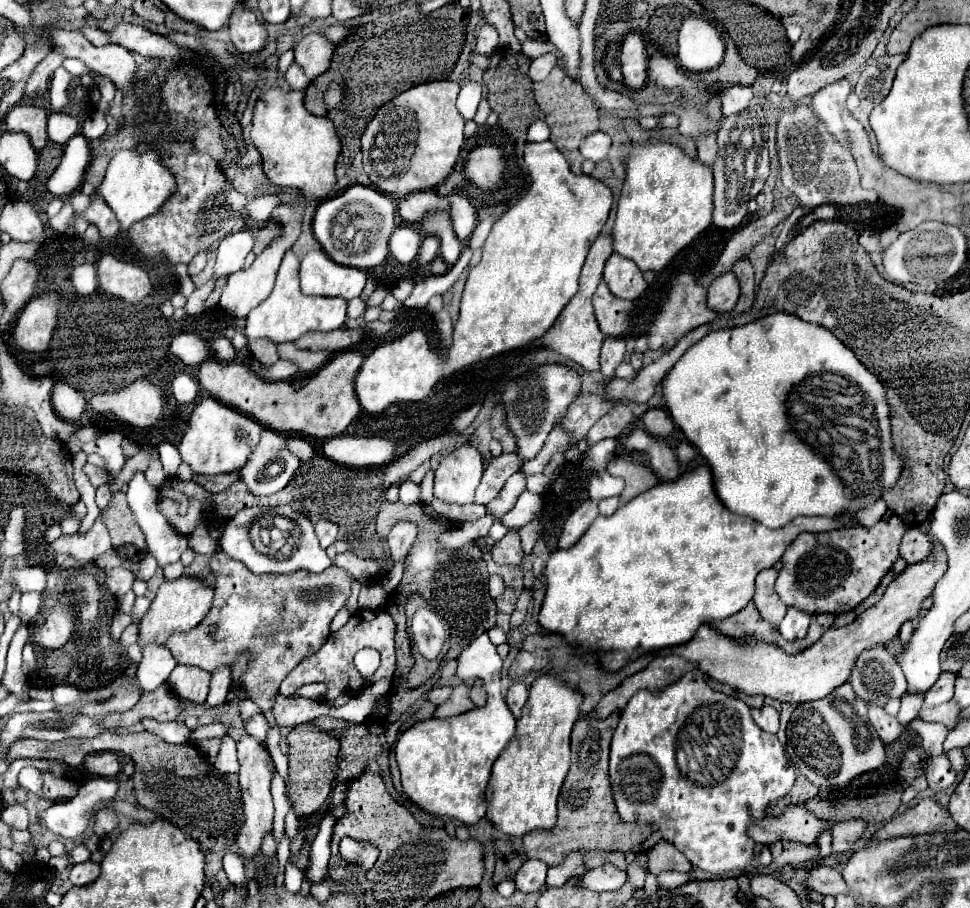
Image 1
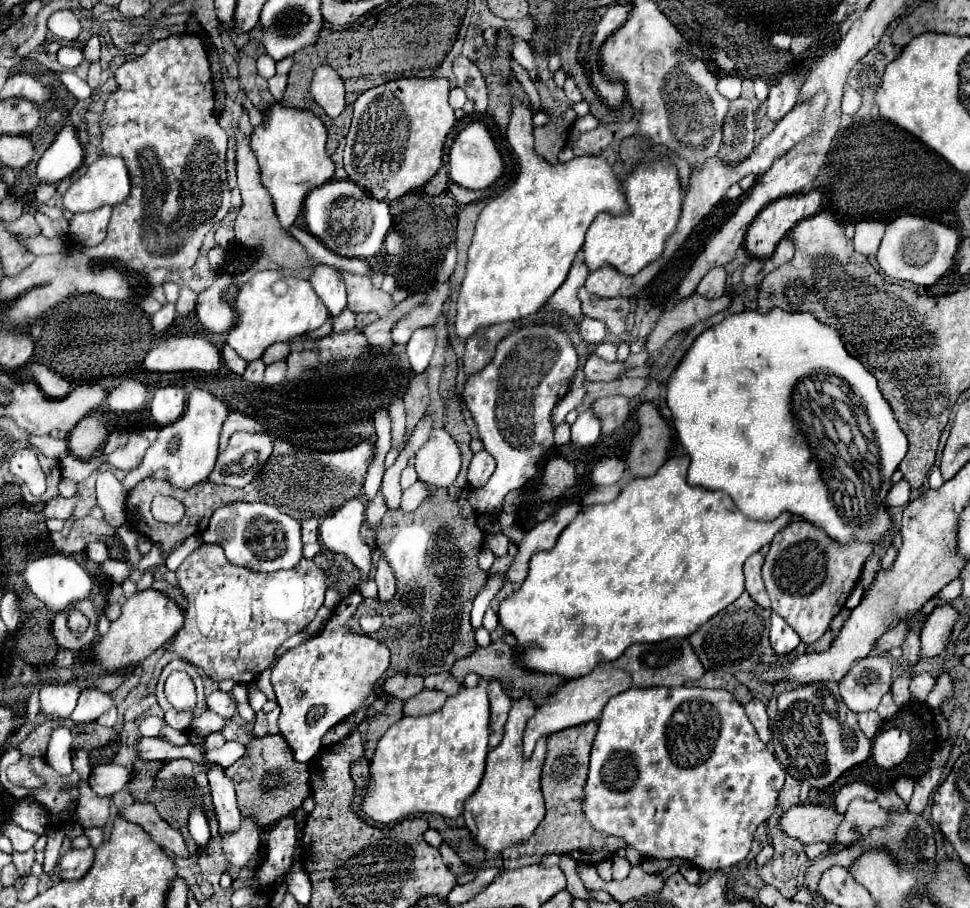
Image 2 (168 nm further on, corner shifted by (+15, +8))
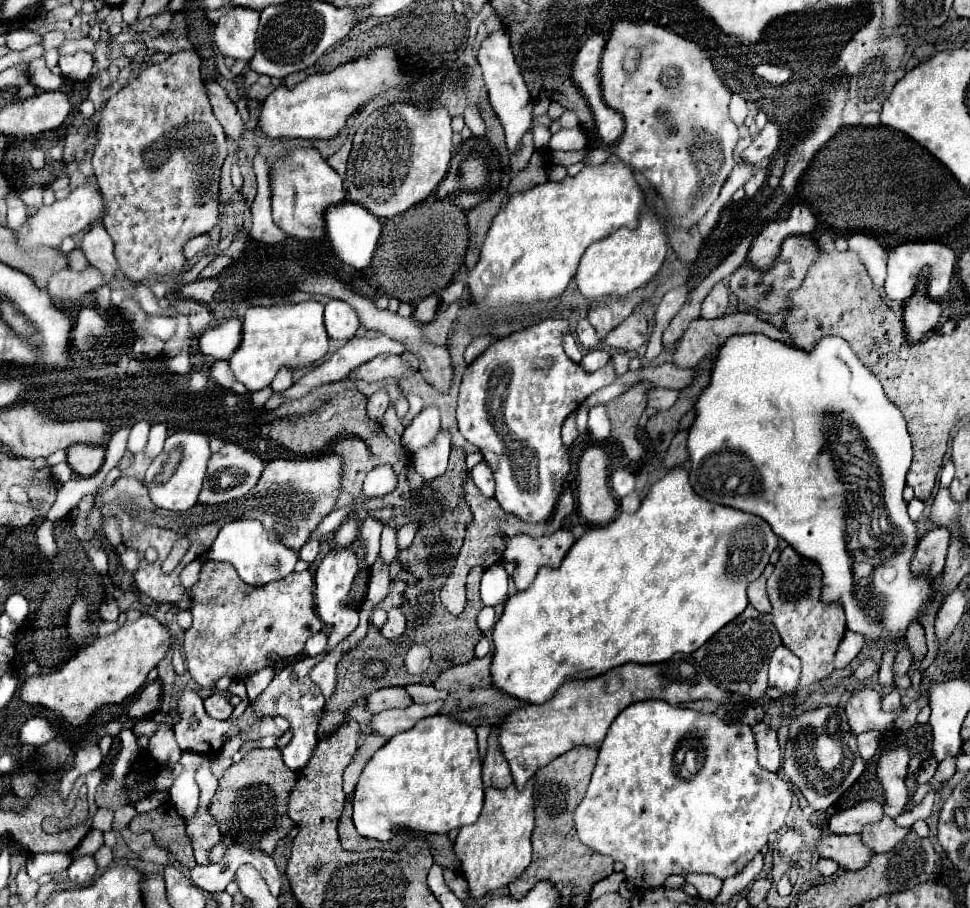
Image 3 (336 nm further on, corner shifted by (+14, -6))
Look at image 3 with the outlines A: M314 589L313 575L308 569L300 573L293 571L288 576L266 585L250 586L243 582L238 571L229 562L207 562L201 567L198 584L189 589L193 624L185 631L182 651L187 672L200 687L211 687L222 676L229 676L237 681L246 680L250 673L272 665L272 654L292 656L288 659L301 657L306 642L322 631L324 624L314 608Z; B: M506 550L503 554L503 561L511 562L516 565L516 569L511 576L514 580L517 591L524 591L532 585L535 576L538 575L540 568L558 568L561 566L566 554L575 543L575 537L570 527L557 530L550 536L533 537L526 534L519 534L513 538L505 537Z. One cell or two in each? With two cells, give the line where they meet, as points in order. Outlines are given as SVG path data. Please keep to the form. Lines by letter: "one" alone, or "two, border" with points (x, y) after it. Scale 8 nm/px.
A: one
B: one

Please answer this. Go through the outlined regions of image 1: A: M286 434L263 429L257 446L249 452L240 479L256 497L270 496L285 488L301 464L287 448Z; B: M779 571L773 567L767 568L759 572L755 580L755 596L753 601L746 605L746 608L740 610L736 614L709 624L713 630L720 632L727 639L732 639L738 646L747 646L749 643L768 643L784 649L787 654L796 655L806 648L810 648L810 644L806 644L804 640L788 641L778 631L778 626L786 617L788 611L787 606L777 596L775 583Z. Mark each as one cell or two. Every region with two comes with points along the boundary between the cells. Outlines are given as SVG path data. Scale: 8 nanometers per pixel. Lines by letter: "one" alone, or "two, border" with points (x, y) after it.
A: one
B: two, border (753, 600), (757, 611), (777, 627)

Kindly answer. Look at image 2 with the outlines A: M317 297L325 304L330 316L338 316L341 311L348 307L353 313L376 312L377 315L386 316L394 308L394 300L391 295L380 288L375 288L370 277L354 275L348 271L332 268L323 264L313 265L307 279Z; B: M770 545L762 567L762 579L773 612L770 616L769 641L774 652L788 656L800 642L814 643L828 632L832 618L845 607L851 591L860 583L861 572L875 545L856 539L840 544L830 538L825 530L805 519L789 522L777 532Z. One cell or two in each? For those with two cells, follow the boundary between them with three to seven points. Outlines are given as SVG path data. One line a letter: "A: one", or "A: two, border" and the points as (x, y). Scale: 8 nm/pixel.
A: two, border (342, 271), (345, 289), (348, 306)
B: two, border (773, 613), (776, 613), (796, 633), (801, 641)

